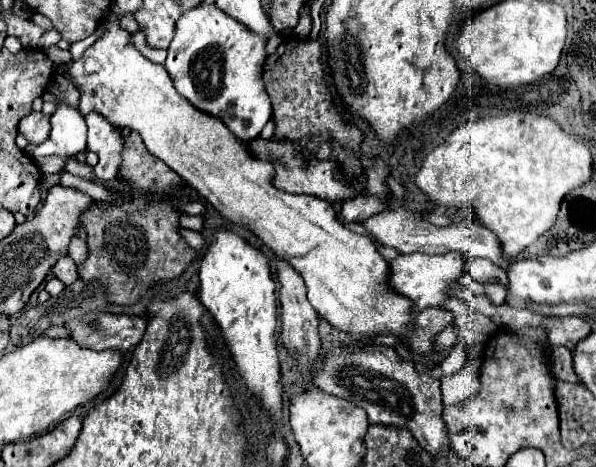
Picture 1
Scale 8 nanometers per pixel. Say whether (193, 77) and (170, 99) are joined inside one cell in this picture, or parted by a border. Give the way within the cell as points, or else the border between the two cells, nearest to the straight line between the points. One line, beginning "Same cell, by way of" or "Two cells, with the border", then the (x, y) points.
Two cells, with the border (164, 65), (177, 91), (185, 99), (188, 99), (197, 109), (221, 118), (223, 123), (239, 139), (243, 140)

